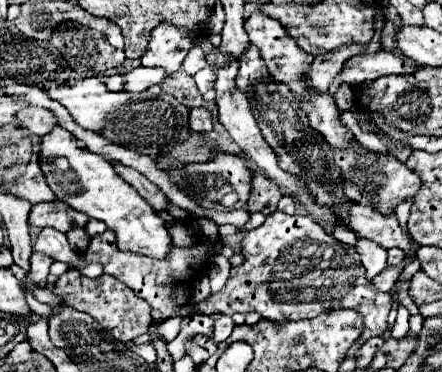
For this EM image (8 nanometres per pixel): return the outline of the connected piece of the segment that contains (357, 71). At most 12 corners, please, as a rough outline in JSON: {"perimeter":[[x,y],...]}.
{"perimeter":[[392,53],[356,55],[342,65],[338,81],[360,85],[382,75],[412,73],[414,61]]}

